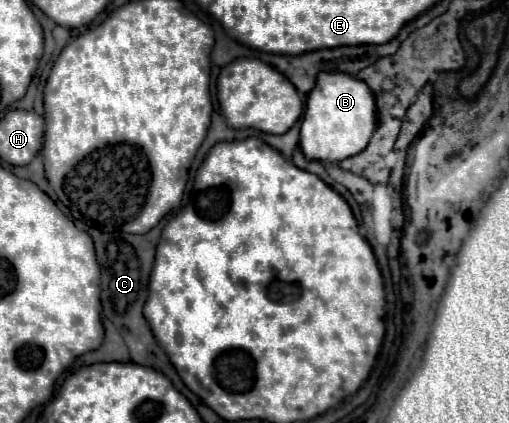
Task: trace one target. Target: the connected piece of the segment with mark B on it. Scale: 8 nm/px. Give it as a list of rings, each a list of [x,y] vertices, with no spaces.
[[[322,72],[314,90],[308,94],[306,112],[300,128],[300,148],[308,160],[338,164],[362,152],[376,130],[376,104],[370,88],[342,72]]]

